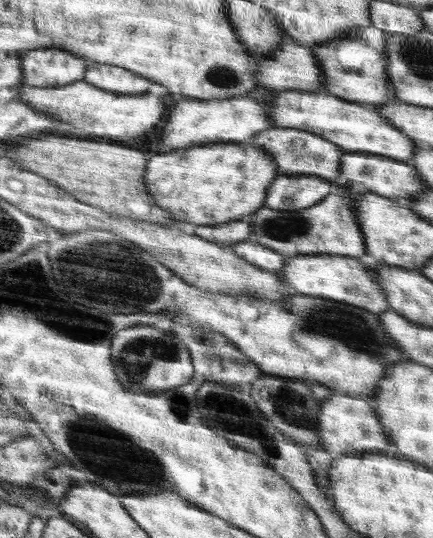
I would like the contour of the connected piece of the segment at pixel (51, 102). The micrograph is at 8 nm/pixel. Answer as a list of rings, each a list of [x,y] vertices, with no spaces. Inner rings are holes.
[[[84,79],[68,84],[47,88],[28,87],[22,85],[19,97],[27,100],[35,111],[43,111],[63,123],[71,125],[72,135],[76,138],[82,135],[96,135],[96,137],[136,137],[150,131],[156,123],[162,121],[166,107],[164,101],[148,92],[144,94],[120,94],[106,91],[94,85],[88,85]]]

